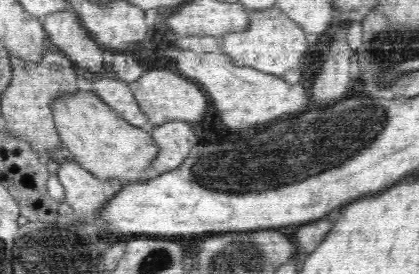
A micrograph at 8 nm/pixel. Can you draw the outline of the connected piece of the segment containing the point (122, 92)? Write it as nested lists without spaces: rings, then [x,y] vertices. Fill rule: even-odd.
[[[105,75],[92,84],[92,91],[130,125],[149,127],[148,116],[140,109],[128,82],[116,79],[113,75]]]

